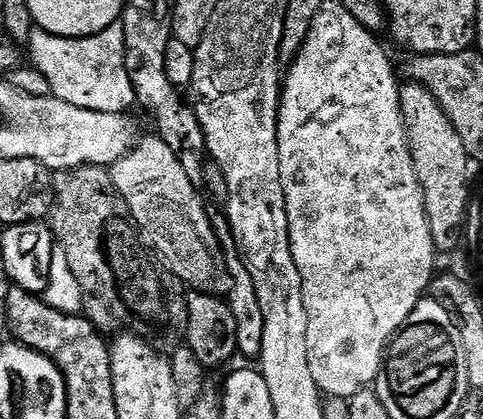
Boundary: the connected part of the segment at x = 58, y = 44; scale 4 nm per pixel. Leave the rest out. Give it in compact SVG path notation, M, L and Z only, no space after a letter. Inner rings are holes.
M123 24L111 25L89 37L59 37L36 27L26 44L26 53L32 56L31 68L46 75L52 96L62 99L62 103L103 113L128 113L136 105L134 87L130 75L126 75Z

